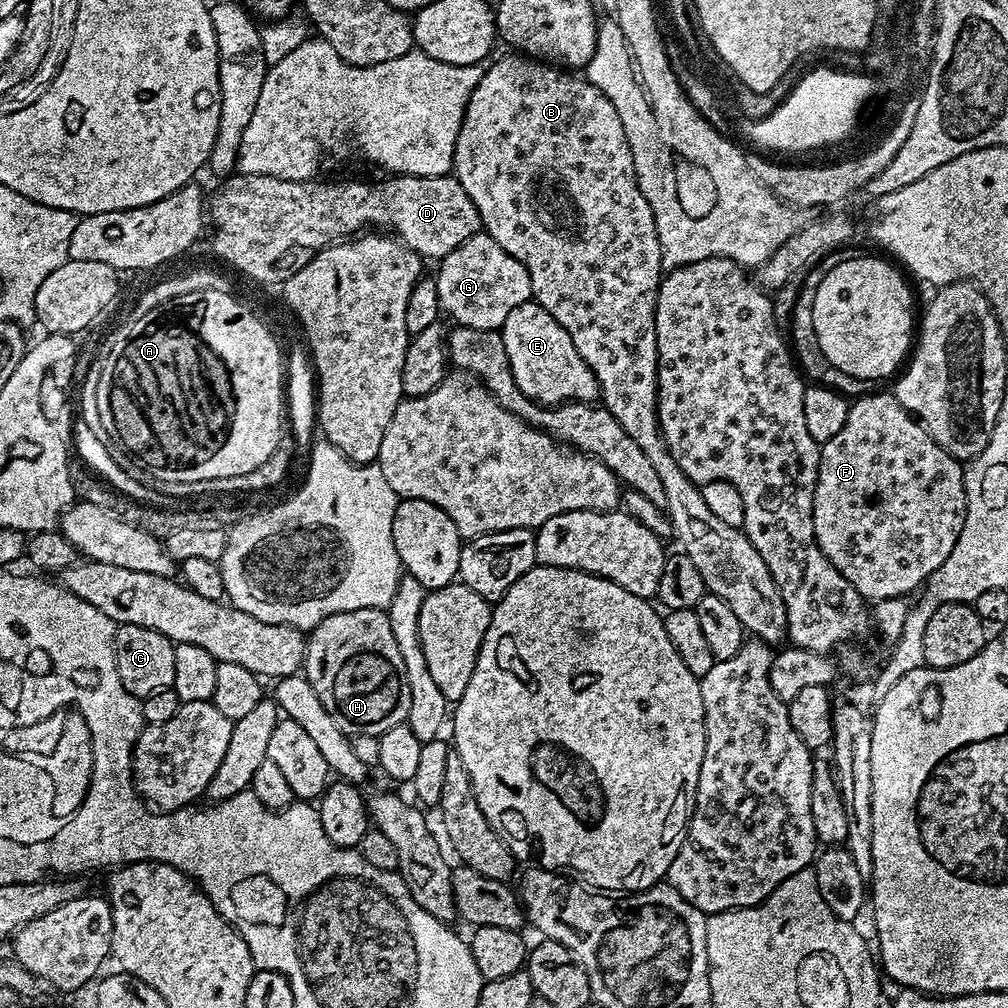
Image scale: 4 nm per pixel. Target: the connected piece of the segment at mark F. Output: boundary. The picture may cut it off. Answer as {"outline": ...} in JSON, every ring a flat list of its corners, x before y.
{"outline":[[880,392,877,396,865,394,851,401,848,413,846,414,846,426,834,434,820,450,820,469,816,479,816,489,814,490,814,534,822,554,835,568,858,590,858,594,863,596,865,601,875,602,878,600,889,600,895,596,901,598,907,597,907,592,914,588,919,589,931,577,933,572,938,570,950,558,954,546,964,529,966,514,968,513,968,499,966,498,966,486,964,485,965,465,950,455,938,442,934,442,932,435,927,432,924,425,916,419,912,413,907,412,899,402,896,401,895,395]]}

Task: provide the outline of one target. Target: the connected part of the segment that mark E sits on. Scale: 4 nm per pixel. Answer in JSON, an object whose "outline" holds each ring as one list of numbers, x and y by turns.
{"outline":[[529,302,510,310,502,335,518,390,537,404,559,406,565,402,592,402,599,397,600,383,590,366,586,366,582,354,574,350,567,330,541,304]]}

